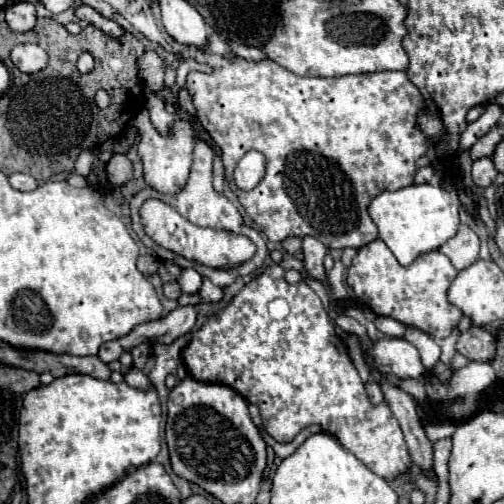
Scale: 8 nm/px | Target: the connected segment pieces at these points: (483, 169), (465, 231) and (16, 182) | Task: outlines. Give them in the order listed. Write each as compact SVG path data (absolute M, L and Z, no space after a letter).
M483 157L483 159L477 159L473 163L473 183L481 189L489 187L497 177L497 169L493 165L493 161L489 157Z
M459 225L459 231L453 239L449 239L445 245L439 247L439 251L443 255L449 257L449 261L453 263L455 269L467 269L469 265L473 265L477 261L479 255L479 237L475 235L475 231L469 225Z
M13 173L13 175L9 175L9 183L17 191L33 191L37 187L37 181L31 175L27 175L27 173Z

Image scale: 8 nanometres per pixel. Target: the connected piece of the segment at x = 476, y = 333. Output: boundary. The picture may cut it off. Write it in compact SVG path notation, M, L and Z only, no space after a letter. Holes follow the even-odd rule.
M469 327L467 331L461 333L455 349L469 361L487 363L489 359L491 361L495 359L495 337L489 335L487 331L481 331L479 327ZM489 343L491 343L491 357L489 357Z

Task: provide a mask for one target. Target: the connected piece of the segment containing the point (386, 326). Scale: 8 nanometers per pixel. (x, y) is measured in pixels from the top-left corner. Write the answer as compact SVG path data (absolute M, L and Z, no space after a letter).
M377 317L377 319L375 319L375 327L377 327L381 333L389 335L389 337L403 337L403 335L405 335L405 329L407 329L403 323L397 323L397 321L385 319L385 317Z

